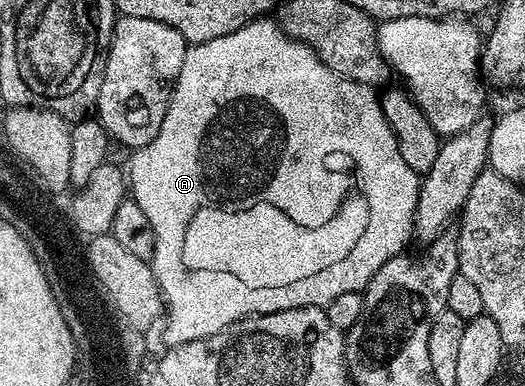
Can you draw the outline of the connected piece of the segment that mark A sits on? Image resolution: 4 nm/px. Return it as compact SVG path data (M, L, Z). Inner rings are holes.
M271 17L254 19L225 37L213 37L213 41L188 46L157 137L145 147L134 148L130 155L129 195L141 205L145 217L149 217L149 225L153 225L155 252L149 262L165 304L163 335L171 345L204 339L246 315L264 315L298 307L326 309L329 301L342 294L366 289L381 265L394 255L404 254L406 247L403 246L413 239L421 176L409 169L401 157L397 137L393 137L393 129L389 129L389 121L385 121L376 88L342 79L319 60L312 47L289 38Z

